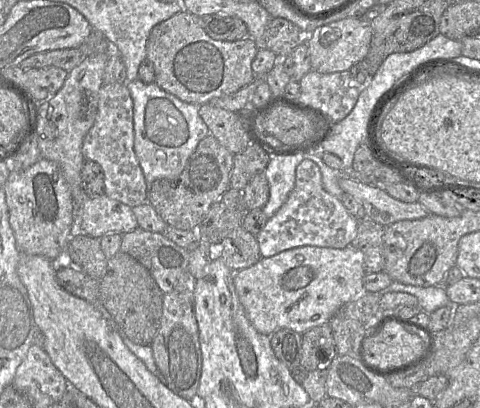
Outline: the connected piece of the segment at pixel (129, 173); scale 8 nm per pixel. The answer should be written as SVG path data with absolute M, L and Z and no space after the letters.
M103 83L99 90L98 112L93 126L84 137L82 154L100 165L104 174L104 194L118 202L135 207L147 203L147 183L134 151L133 100L123 83Z

